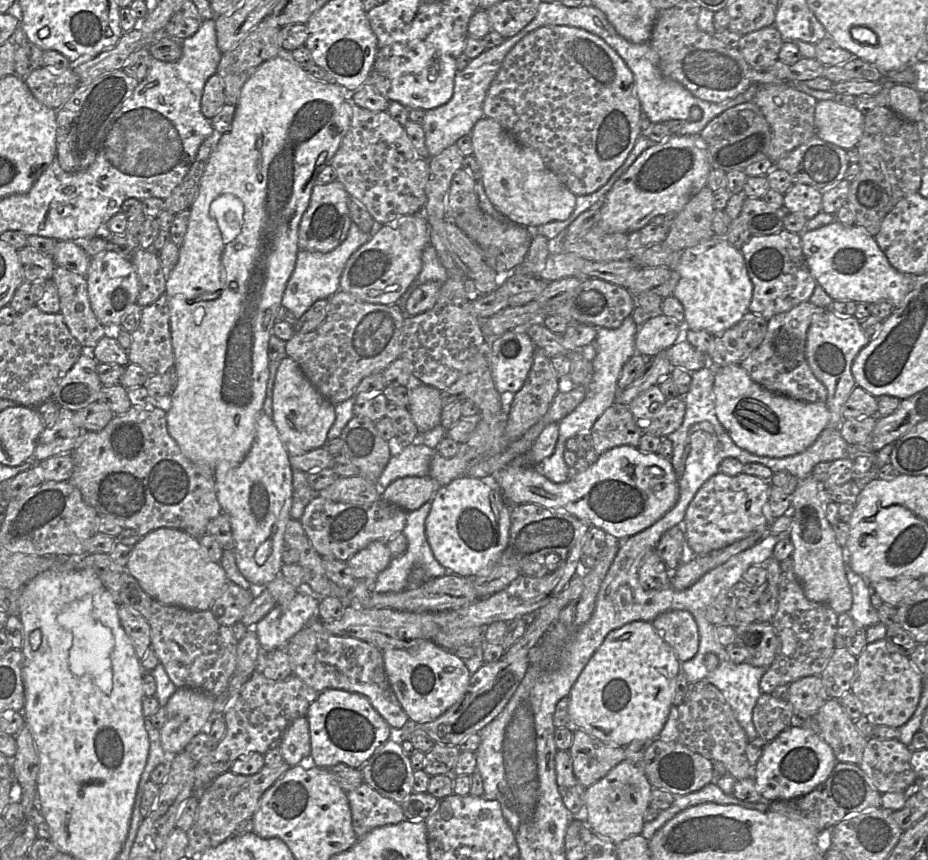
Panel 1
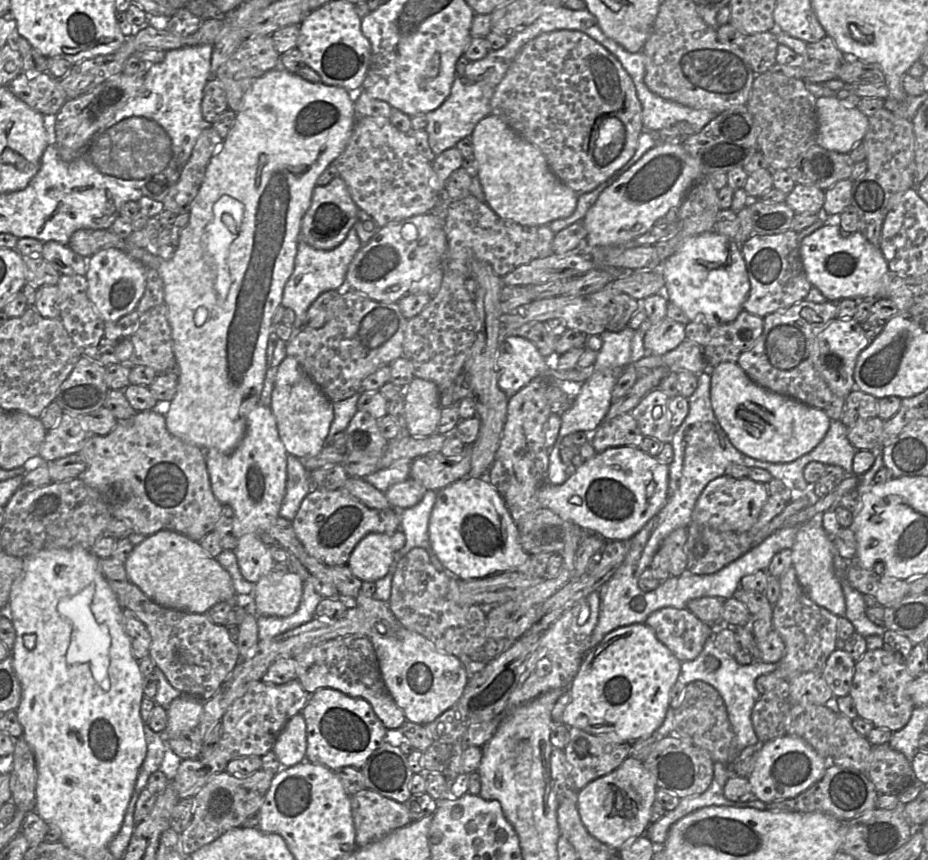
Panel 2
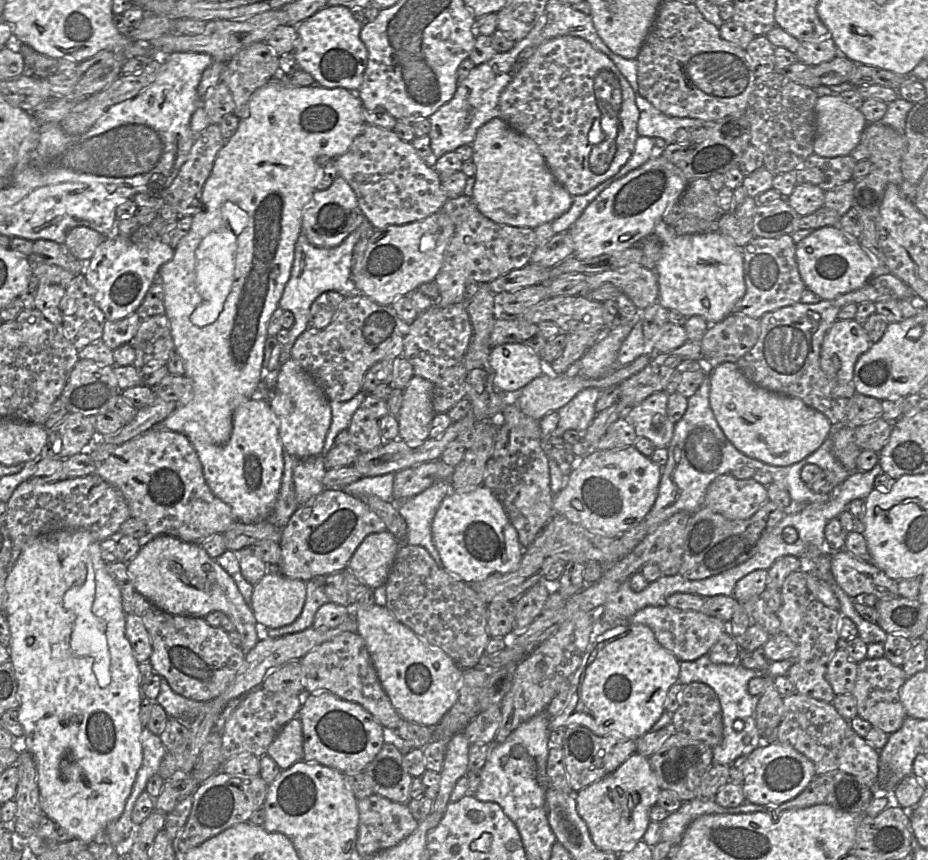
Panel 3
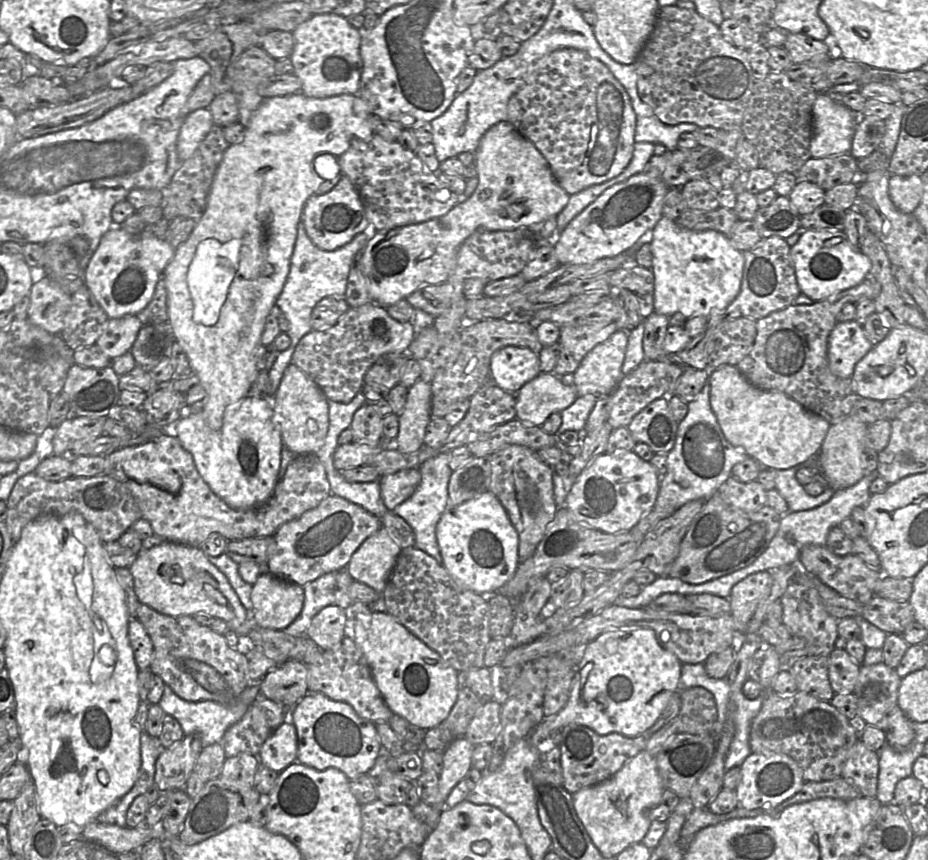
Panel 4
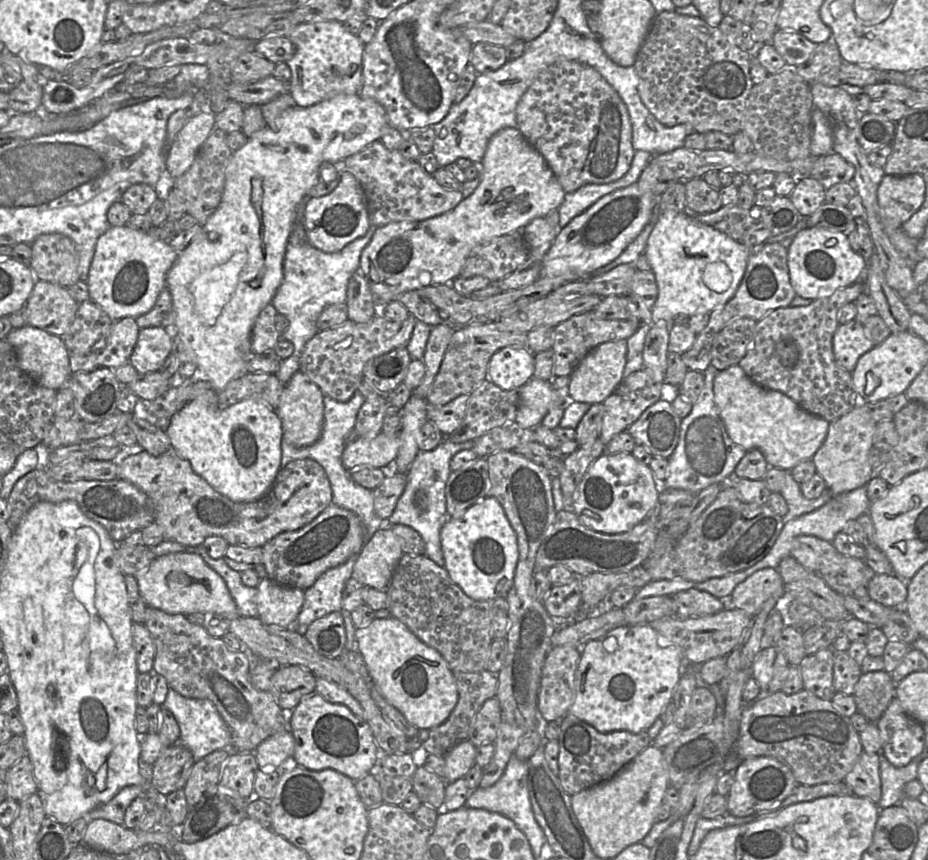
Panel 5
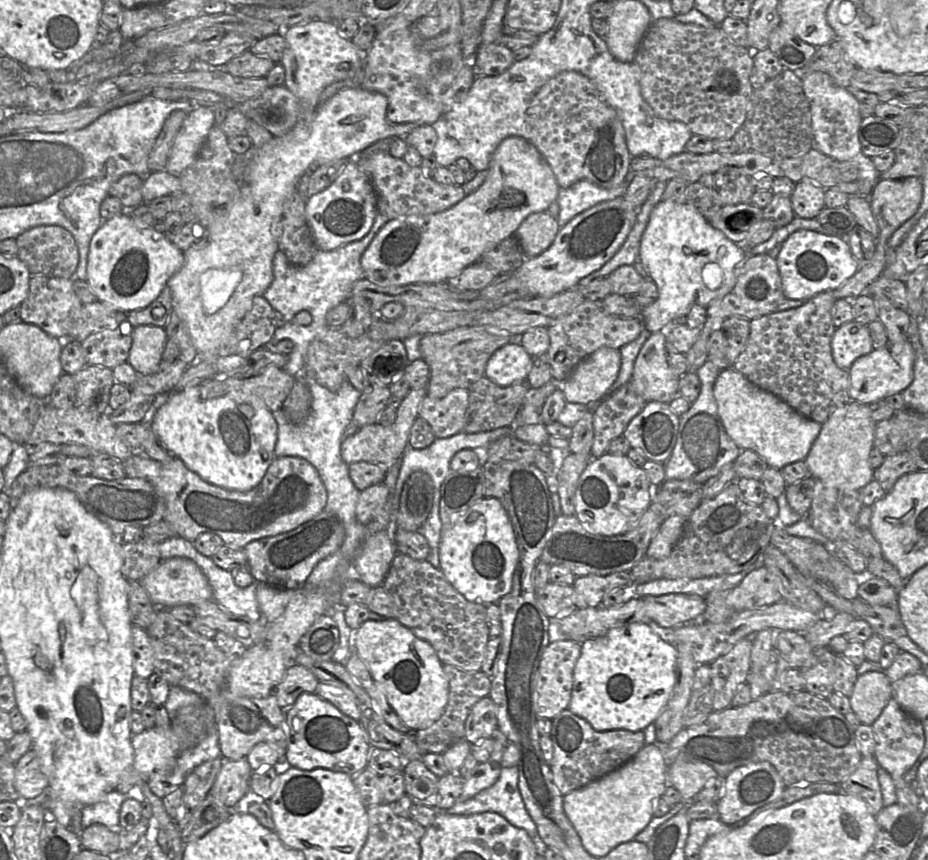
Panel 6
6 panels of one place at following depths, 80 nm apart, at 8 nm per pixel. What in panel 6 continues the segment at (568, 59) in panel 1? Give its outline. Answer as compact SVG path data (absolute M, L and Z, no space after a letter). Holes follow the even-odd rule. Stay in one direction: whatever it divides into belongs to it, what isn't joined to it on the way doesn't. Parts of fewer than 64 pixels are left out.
M564 71L546 82L534 95L526 111L530 127L530 140L552 169L561 188L568 188L581 180L588 180L605 189L621 185L631 171L633 158L627 148L625 130L617 114L601 92L585 75L577 71Z

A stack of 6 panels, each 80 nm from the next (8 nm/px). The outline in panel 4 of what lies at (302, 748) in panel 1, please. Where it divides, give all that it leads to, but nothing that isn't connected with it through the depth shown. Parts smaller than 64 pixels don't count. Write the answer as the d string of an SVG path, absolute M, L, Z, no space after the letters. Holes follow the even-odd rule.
M286 721L263 743L258 754L262 763L277 772L297 760L298 737L294 724Z

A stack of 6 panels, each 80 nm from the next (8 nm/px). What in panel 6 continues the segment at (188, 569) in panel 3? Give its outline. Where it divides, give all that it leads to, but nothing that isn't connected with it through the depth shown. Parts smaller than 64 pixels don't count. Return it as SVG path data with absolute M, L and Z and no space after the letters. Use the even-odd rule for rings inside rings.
M173 557L161 561L139 582L156 608L193 606L202 601L213 600L212 588L202 570L194 561L184 557Z

